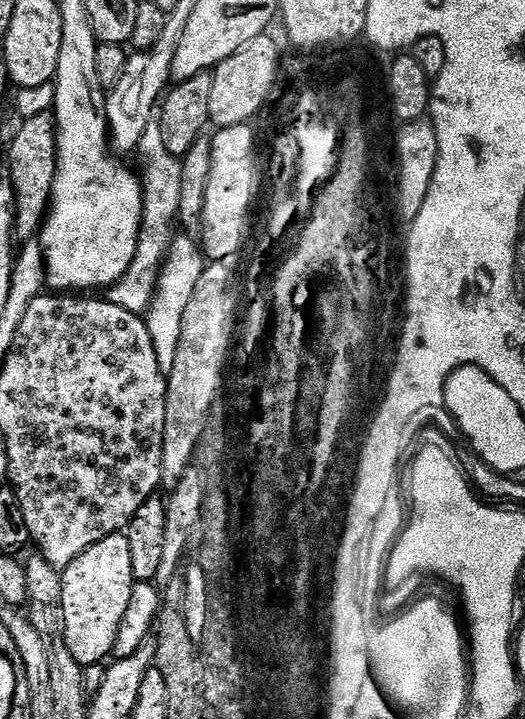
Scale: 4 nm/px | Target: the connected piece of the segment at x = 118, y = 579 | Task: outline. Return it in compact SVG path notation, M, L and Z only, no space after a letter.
M124 534L102 538L102 542L90 546L81 556L74 558L74 562L70 562L68 568L63 569L60 615L64 621L64 641L77 664L99 665L113 655L118 638L118 626L122 626L122 614L126 614L126 606L130 606L133 583L130 542Z

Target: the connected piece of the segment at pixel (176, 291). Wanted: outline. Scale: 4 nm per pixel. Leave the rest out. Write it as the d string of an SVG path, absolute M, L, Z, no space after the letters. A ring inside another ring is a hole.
M177 235L168 248L168 255L161 267L156 290L146 313L150 338L154 342L154 354L158 354L158 362L165 370L170 369L176 361L184 311L192 301L192 295L198 286L198 278L202 278L205 267L206 257L201 245L197 241L195 244L188 236Z

